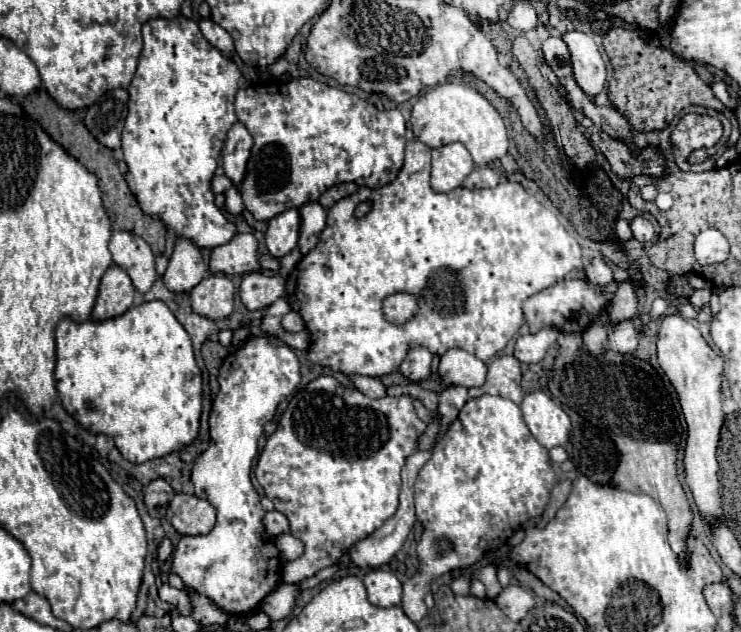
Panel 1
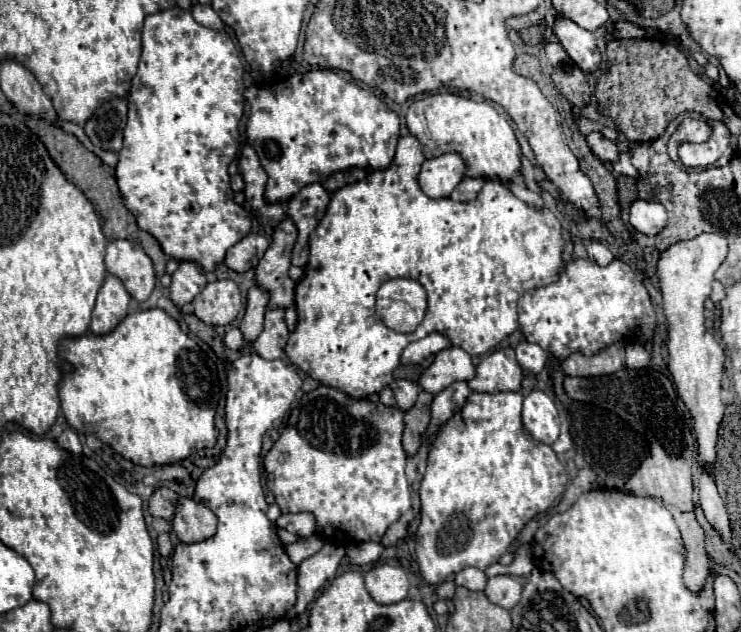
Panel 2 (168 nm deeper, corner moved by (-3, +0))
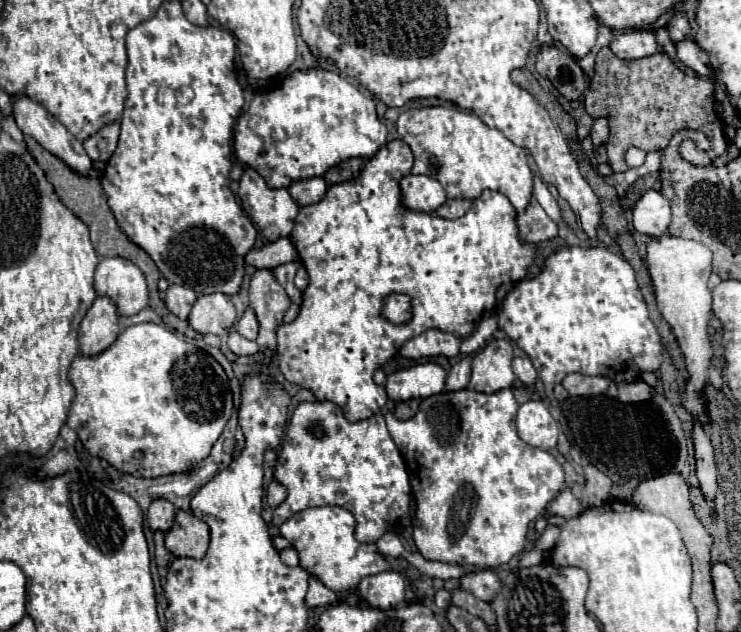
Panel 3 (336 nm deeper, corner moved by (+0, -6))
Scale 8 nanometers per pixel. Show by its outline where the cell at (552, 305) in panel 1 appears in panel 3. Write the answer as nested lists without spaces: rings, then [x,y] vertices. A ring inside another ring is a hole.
[[[564,247],[546,259],[546,267],[536,279],[520,281],[498,307],[500,329],[532,359],[538,377],[544,383],[548,401],[558,407],[554,387],[570,373],[606,375],[612,381],[634,381],[642,371],[656,371],[662,363],[662,343],[654,323],[648,317],[644,297],[638,289],[634,269],[626,259],[604,247],[582,249]]]

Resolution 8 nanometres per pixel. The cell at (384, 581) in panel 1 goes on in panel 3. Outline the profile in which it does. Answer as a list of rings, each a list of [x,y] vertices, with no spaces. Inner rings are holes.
[[[382,571],[368,575],[358,583],[358,593],[370,607],[392,609],[404,603],[404,579],[394,571]]]

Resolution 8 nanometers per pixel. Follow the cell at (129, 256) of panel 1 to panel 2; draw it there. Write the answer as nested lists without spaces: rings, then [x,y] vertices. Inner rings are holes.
[[[119,239],[107,245],[105,267],[111,275],[123,281],[127,293],[137,303],[143,303],[155,287],[155,271],[151,259],[141,247],[131,241]]]

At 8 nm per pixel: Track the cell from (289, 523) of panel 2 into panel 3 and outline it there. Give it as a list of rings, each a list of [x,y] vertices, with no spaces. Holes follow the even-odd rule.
[[[312,507],[284,521],[280,533],[298,551],[302,569],[318,575],[318,579],[332,591],[350,591],[362,577],[390,569],[386,559],[376,553],[376,545],[358,543],[354,539],[354,525],[354,517],[342,507]]]

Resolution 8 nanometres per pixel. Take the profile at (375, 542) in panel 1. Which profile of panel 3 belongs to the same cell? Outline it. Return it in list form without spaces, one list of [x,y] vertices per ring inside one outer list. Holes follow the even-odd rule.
[[[464,357],[456,365],[452,365],[448,379],[446,379],[446,391],[462,391],[470,383],[470,357]]]

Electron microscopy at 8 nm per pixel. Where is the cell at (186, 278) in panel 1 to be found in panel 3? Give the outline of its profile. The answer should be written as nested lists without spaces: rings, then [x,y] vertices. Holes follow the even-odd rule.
[[[170,283],[168,291],[166,291],[166,305],[176,317],[186,319],[192,305],[194,305],[194,301],[196,301],[196,293],[190,287]]]

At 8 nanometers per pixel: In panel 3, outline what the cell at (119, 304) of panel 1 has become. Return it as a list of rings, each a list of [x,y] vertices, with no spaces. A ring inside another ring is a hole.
[[[98,295],[78,329],[80,353],[96,355],[108,349],[118,335],[118,309],[110,297]]]

